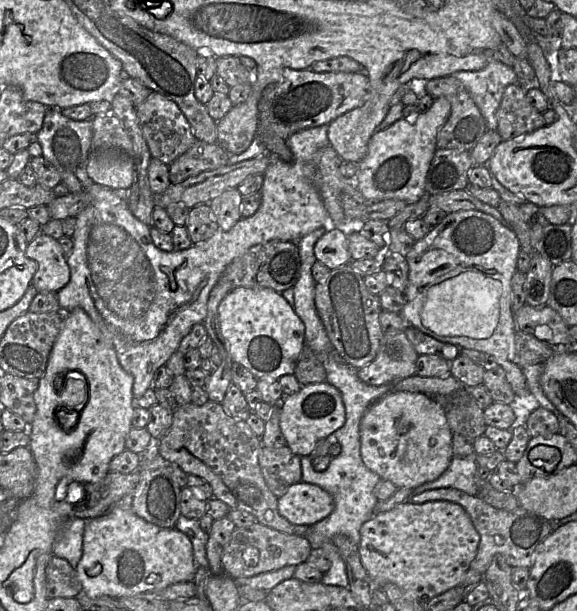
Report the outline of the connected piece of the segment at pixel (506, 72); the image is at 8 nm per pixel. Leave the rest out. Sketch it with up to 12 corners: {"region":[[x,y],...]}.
{"region":[[495,59],[481,70],[459,71],[486,123],[496,114],[507,86],[539,89],[536,78],[520,84],[513,67]]}

